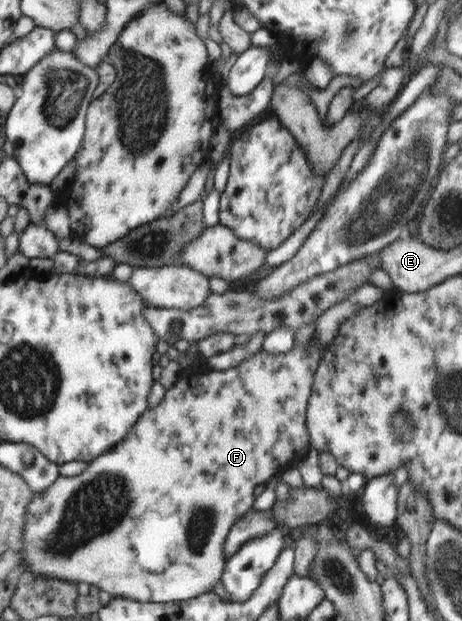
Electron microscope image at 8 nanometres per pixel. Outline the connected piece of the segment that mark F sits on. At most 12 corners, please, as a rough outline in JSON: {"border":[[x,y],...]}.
{"border":[[321,352],[165,390],[35,493],[24,571],[146,603],[220,578],[309,440]]}

